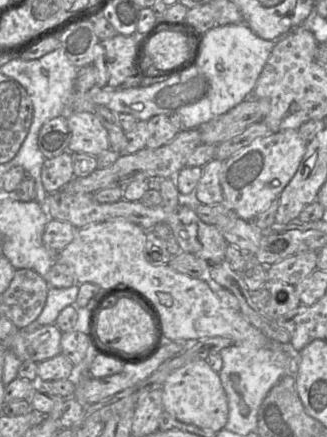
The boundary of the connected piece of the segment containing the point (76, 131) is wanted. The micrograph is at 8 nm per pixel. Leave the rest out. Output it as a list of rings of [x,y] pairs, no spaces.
[[[93,112],[67,113],[67,117],[71,132],[70,153],[86,153],[97,157],[110,149],[108,132]]]

